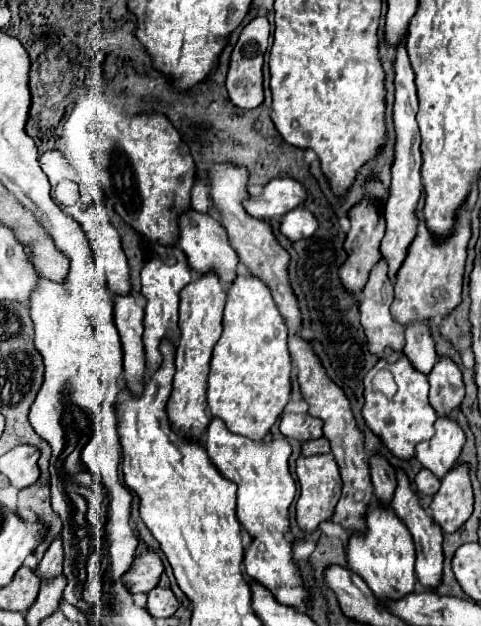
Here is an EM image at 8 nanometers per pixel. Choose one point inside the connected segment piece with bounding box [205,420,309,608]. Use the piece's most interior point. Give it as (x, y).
(265, 489)

